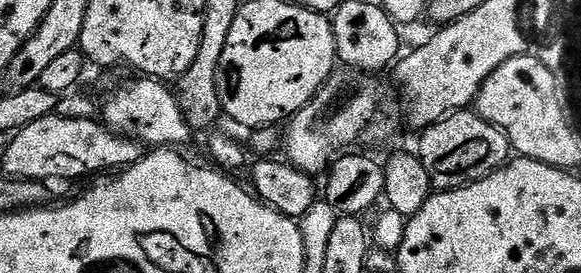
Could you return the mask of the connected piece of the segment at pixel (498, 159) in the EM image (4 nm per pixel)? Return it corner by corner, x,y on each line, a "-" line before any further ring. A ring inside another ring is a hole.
475,111
452,113
423,130
419,136
418,156
430,175
433,190
436,191
461,189
471,181
490,176
495,169
501,169
510,160
510,146
506,135

